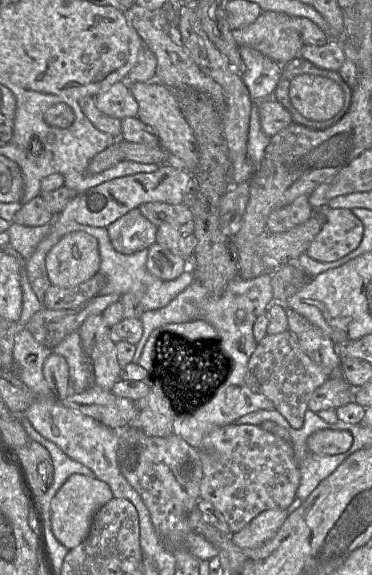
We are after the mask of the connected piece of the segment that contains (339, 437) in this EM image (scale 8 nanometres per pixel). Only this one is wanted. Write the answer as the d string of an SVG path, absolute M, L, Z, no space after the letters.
M323 429L312 433L307 439L309 450L317 455L332 456L349 450L353 436L346 430Z

